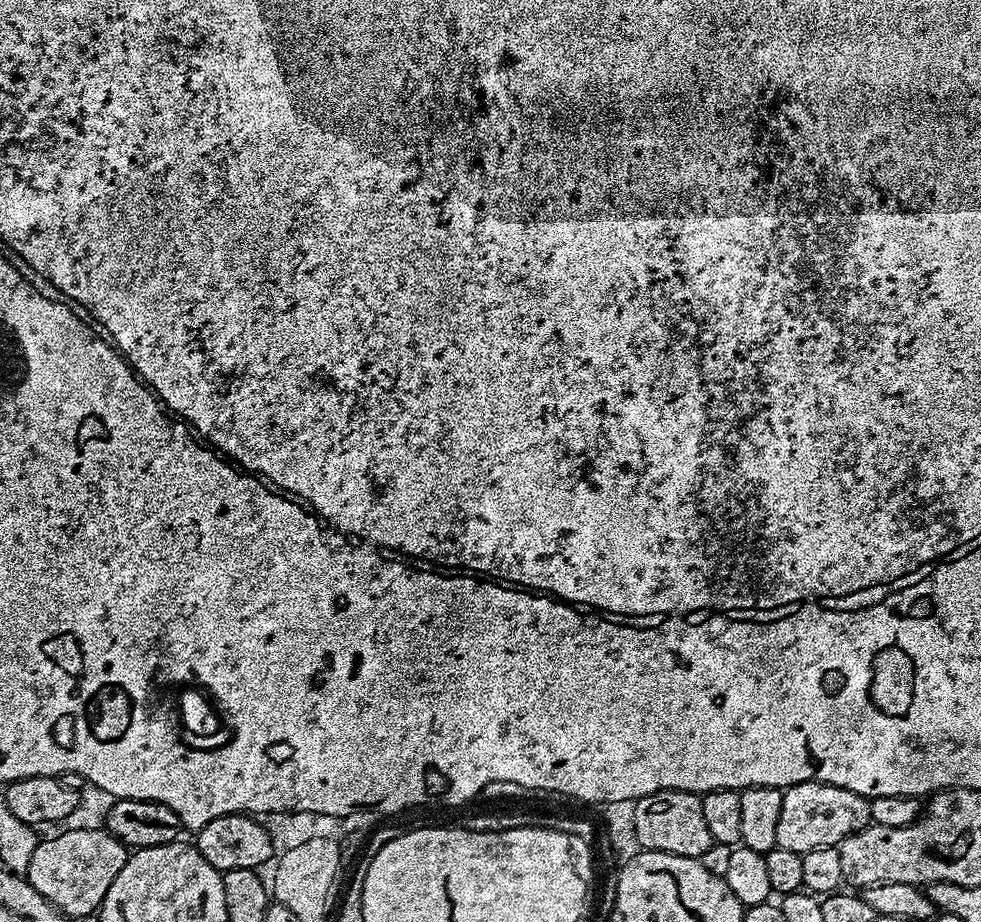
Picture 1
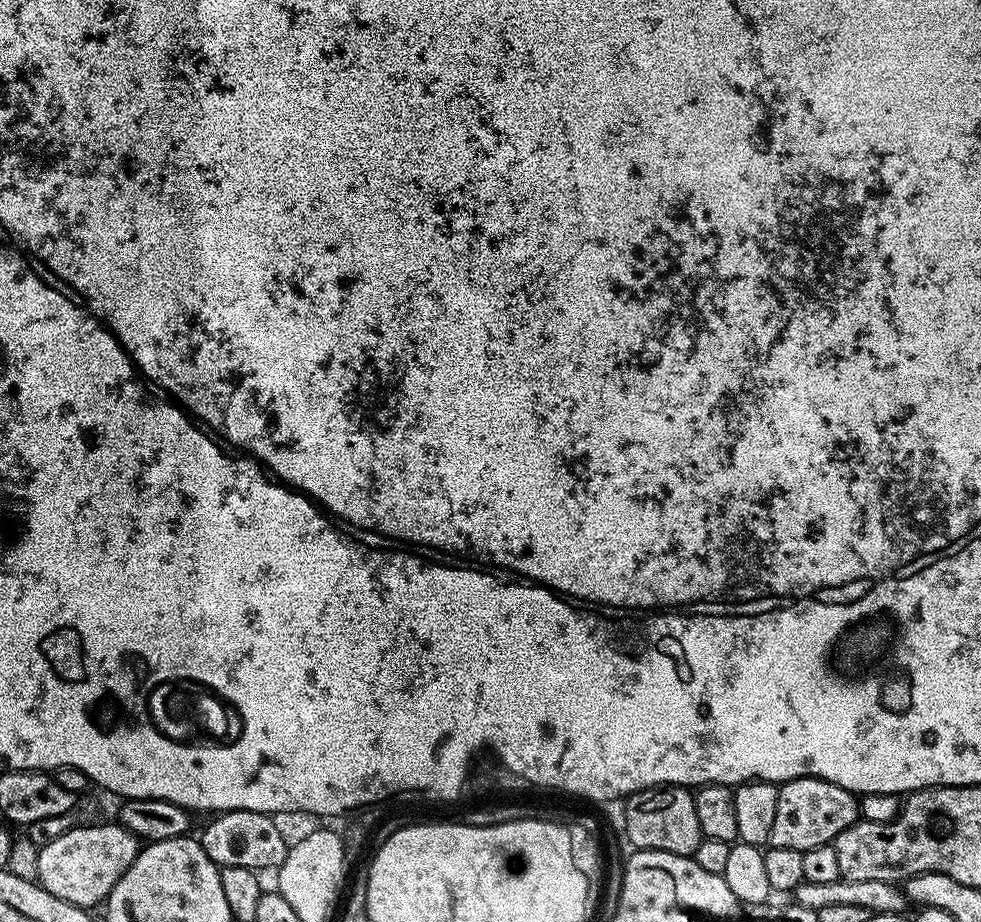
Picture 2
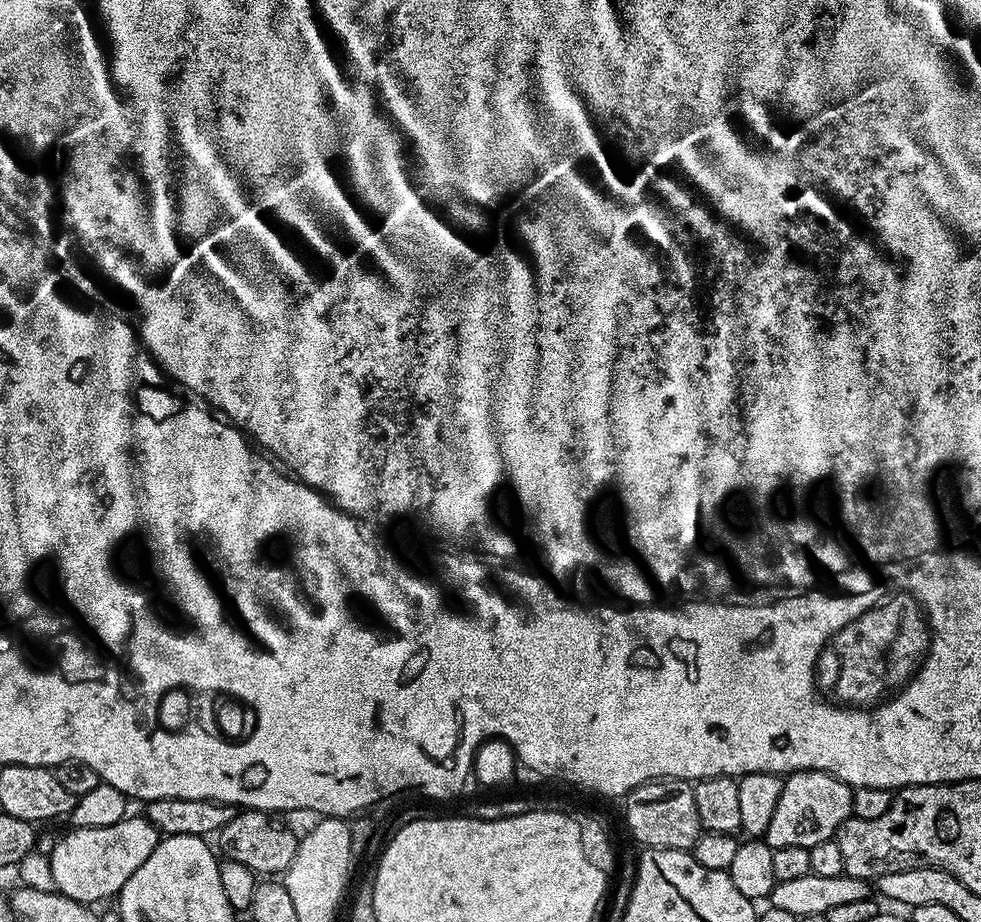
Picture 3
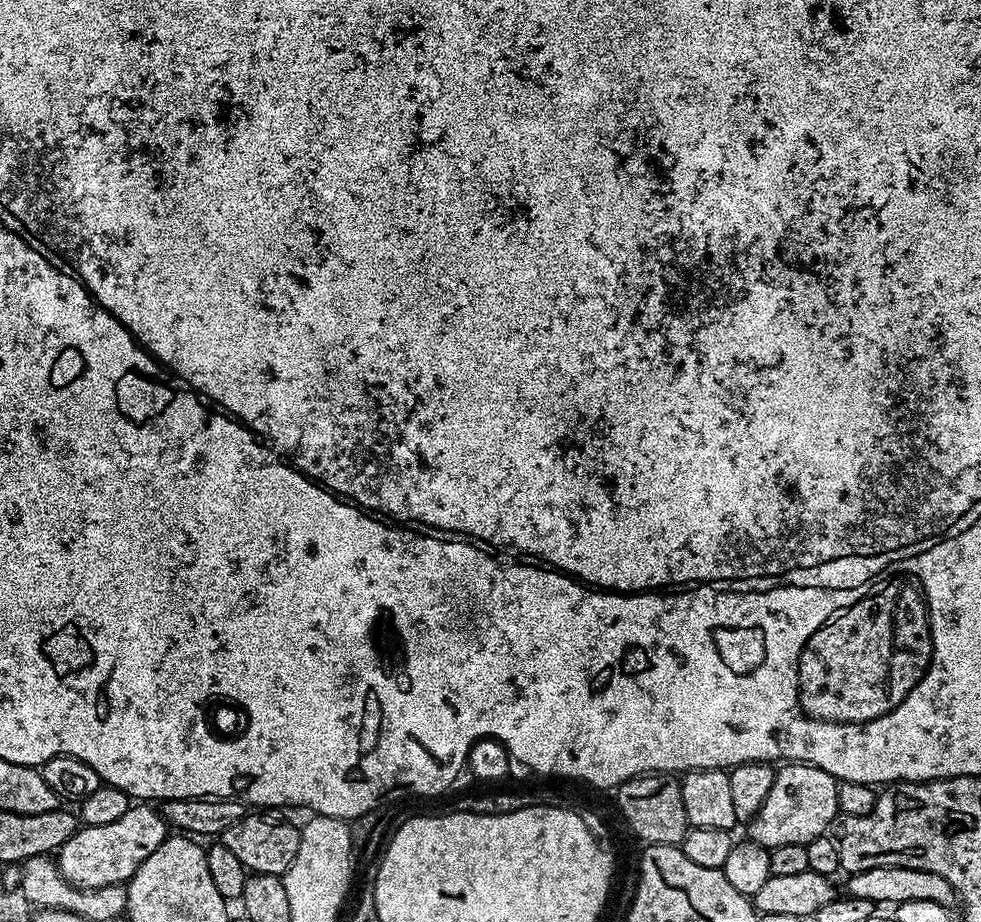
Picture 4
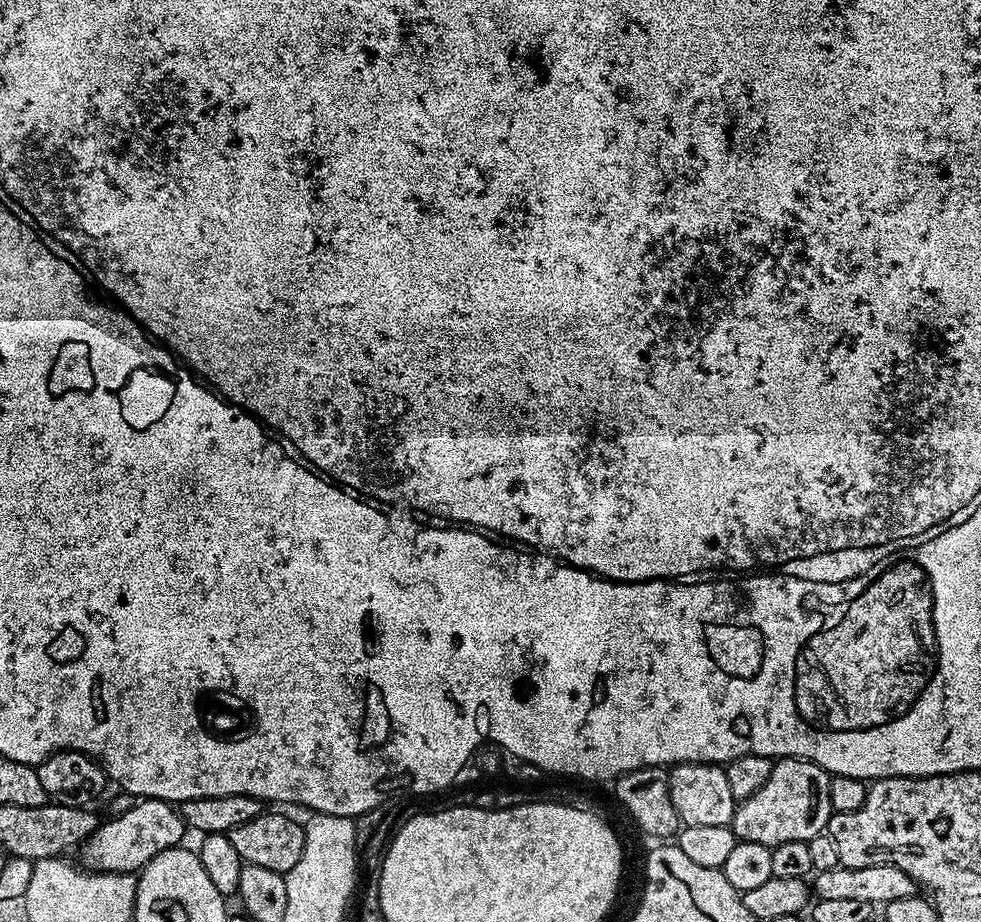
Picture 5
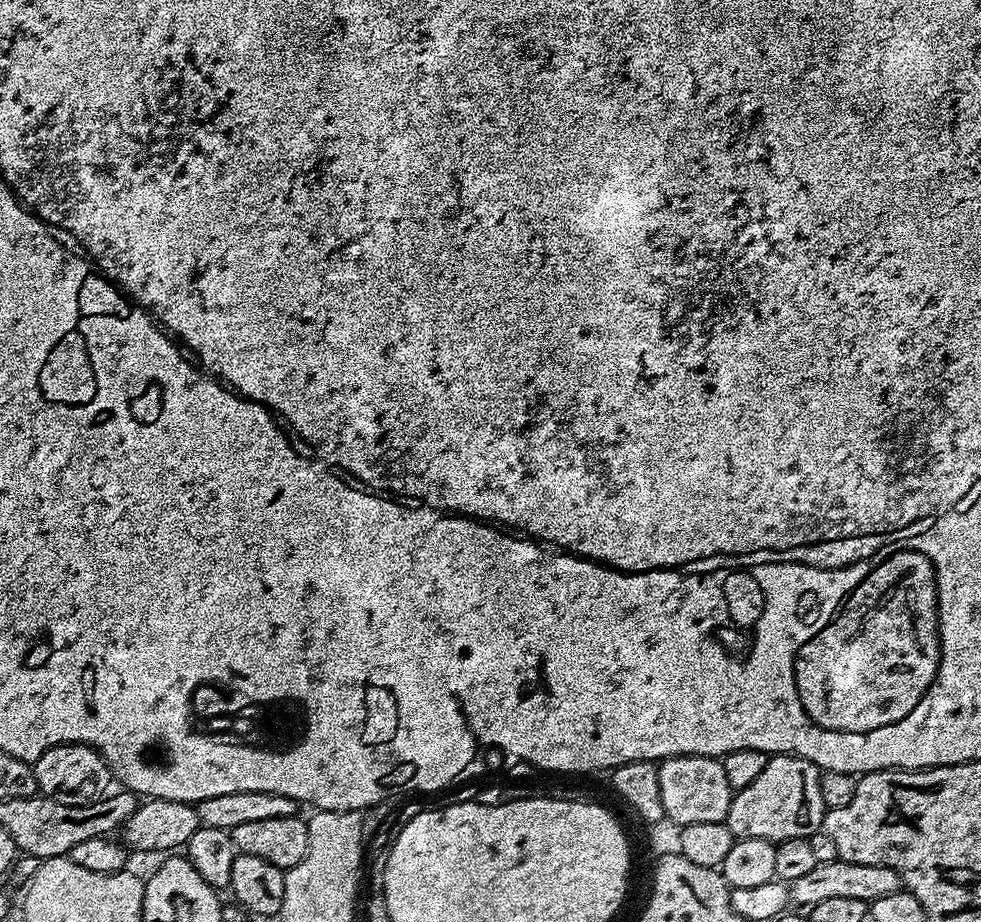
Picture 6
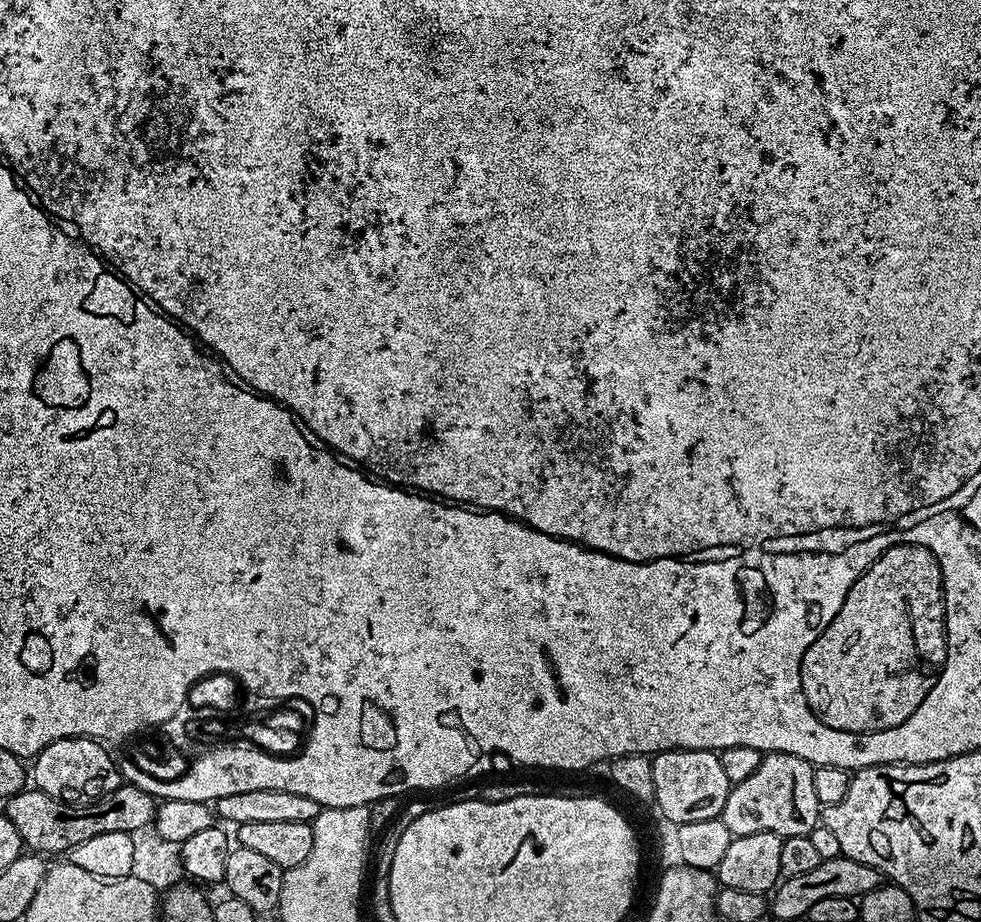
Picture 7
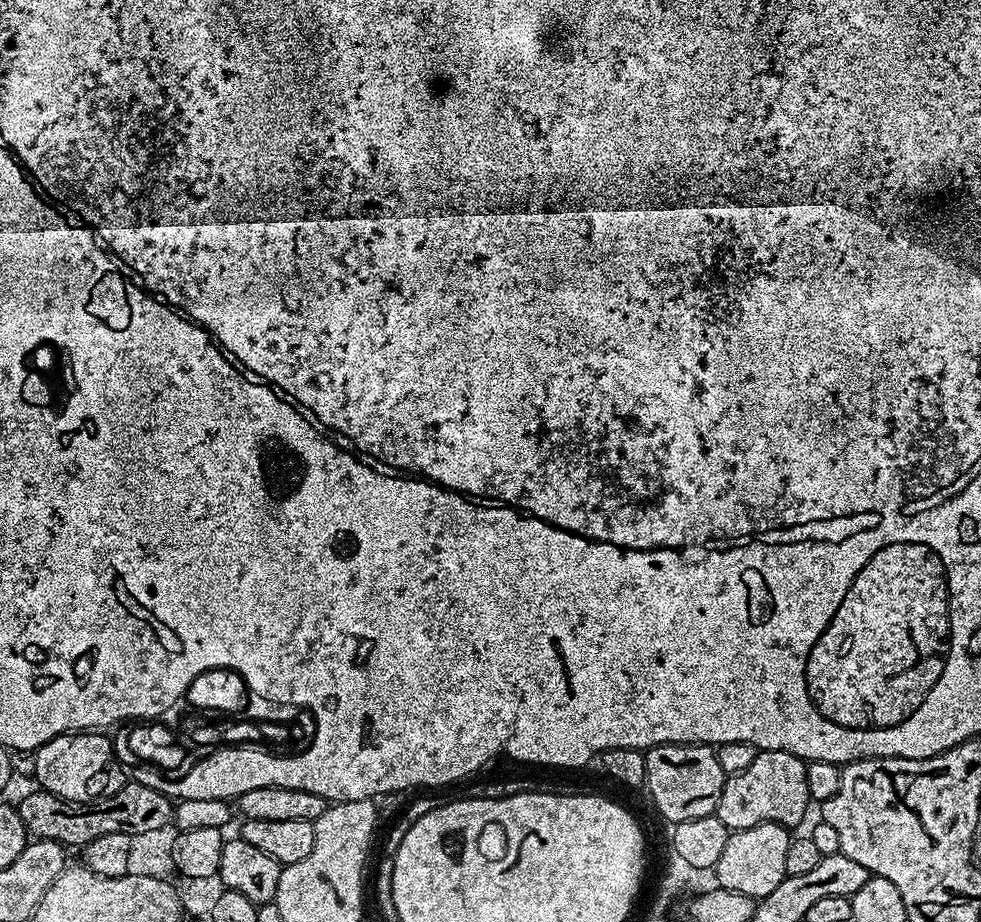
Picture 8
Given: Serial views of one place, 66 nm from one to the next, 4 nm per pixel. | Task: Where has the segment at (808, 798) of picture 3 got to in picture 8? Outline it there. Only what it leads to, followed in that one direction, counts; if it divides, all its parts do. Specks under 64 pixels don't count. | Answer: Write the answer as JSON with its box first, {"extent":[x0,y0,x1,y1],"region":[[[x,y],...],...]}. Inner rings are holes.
{"extent":[716,751,810,832],"region":[[[757,751],[754,763],[749,768],[742,770],[742,774],[727,777],[722,786],[722,798],[718,798],[716,817],[732,832],[746,830],[750,826],[759,824],[783,824],[793,826],[804,820],[808,812],[810,801],[806,790],[806,763],[799,756],[789,752]]]}

